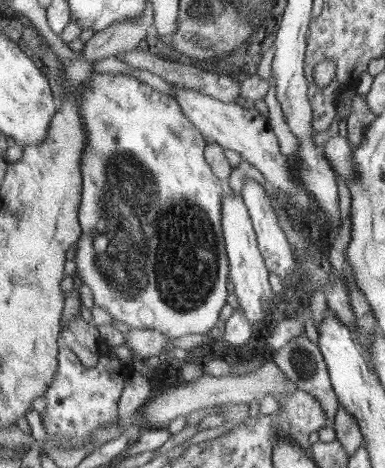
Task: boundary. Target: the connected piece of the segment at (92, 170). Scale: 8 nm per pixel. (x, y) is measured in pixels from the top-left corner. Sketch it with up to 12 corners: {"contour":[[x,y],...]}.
{"contour":[[174,96],[78,98],[95,304],[172,342],[226,304],[220,180]]}

